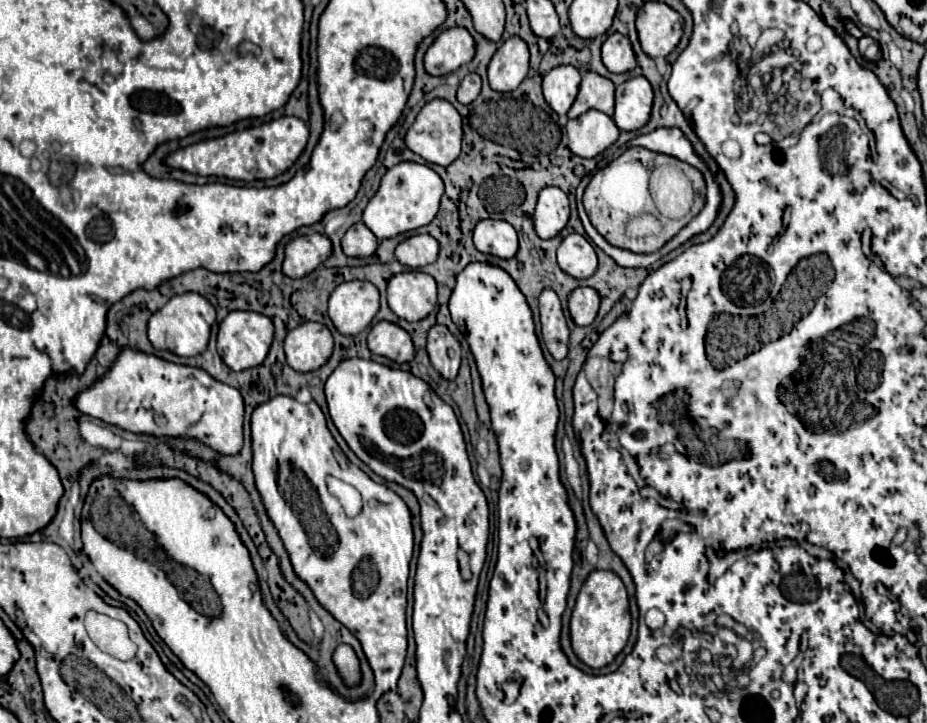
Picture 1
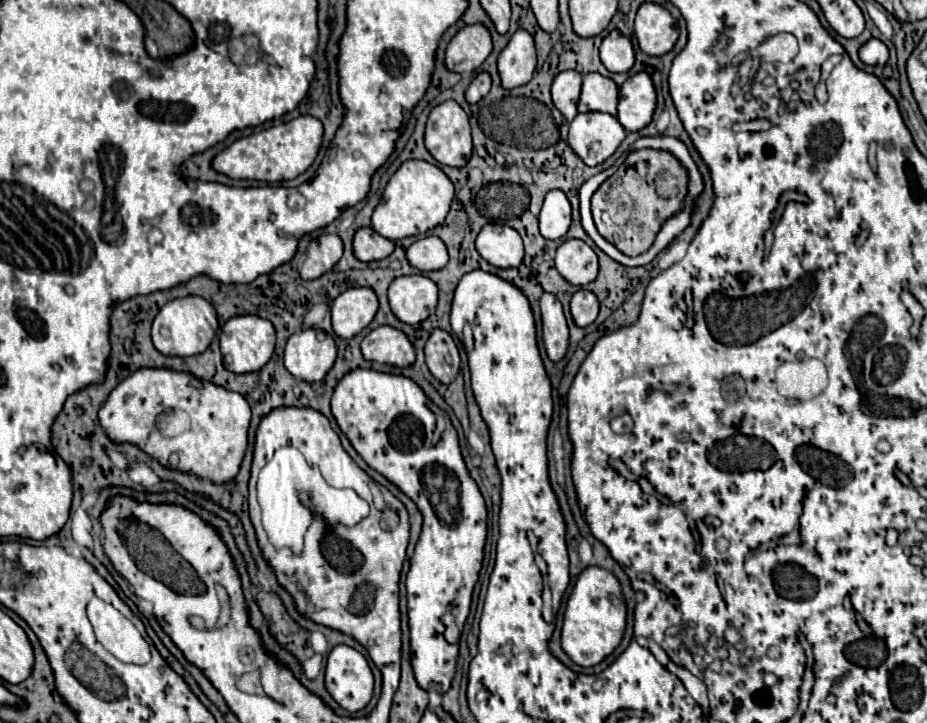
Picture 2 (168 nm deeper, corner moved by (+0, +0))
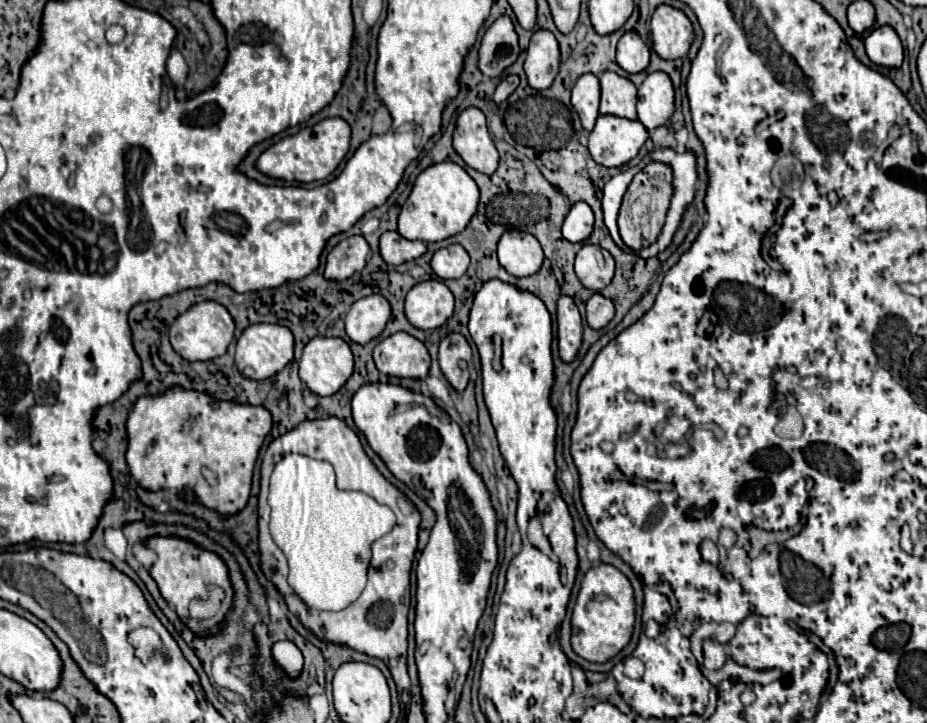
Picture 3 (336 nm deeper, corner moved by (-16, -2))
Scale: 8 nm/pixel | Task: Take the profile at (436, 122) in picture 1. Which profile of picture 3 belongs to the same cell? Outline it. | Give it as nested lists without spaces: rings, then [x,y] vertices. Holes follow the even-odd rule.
[[[468,107],[458,115],[452,145],[454,151],[472,169],[486,175],[492,175],[496,171],[498,151],[488,135],[486,117],[478,107]]]

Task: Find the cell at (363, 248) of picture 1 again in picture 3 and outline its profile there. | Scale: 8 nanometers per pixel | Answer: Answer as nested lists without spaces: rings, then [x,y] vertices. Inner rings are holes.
[[[386,231],[380,237],[380,255],[388,265],[402,265],[418,259],[426,251],[426,243],[400,237],[396,231]]]

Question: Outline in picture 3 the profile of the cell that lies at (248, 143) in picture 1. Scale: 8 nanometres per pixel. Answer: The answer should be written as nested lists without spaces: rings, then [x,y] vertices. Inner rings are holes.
[[[328,117],[312,127],[304,127],[296,135],[288,135],[278,143],[270,145],[258,159],[256,169],[268,177],[284,179],[284,181],[298,181],[298,183],[312,183],[326,179],[344,159],[350,147],[350,127],[340,117]]]

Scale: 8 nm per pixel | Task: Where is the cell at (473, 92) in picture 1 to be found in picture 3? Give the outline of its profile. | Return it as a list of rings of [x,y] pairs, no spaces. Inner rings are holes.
[[[508,75],[508,77],[504,77],[498,85],[496,85],[496,89],[494,89],[494,103],[498,105],[498,103],[502,103],[504,99],[508,99],[508,95],[518,87],[518,75]]]

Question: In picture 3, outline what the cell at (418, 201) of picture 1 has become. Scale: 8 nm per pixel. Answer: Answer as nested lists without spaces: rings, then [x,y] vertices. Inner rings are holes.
[[[442,161],[424,169],[412,187],[410,197],[406,199],[398,215],[398,233],[404,239],[418,239],[424,243],[442,241],[450,235],[460,233],[478,207],[478,187],[474,179],[456,163]]]

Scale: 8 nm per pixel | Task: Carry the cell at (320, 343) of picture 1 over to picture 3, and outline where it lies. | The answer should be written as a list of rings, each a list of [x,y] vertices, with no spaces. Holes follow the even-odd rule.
[[[314,337],[300,357],[300,379],[320,397],[334,395],[352,375],[354,359],[340,337]]]

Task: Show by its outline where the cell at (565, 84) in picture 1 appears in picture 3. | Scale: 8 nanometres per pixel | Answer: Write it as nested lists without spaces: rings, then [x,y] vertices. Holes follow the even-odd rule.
[[[592,73],[582,75],[572,89],[572,107],[576,109],[586,131],[592,131],[598,117],[598,101],[600,101],[600,83]]]

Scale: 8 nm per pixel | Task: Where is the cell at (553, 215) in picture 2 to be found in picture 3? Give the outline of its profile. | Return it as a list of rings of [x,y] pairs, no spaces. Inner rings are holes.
[[[578,201],[572,205],[572,209],[564,219],[562,235],[570,243],[584,243],[592,233],[592,225],[594,225],[592,209],[584,201]]]

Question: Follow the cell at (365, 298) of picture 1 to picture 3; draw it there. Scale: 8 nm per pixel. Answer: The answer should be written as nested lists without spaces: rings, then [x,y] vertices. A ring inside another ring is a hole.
[[[384,295],[358,299],[346,315],[346,335],[354,343],[368,343],[378,337],[390,319],[390,303]]]

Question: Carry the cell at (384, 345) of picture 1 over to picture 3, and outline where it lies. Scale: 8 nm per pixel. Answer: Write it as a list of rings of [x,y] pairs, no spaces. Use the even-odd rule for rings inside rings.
[[[398,331],[374,347],[374,363],[384,375],[424,379],[430,369],[430,355],[422,341]]]

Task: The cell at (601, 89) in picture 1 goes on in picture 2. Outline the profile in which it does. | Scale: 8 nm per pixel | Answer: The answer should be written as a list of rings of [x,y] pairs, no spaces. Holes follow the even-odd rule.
[[[588,73],[582,81],[582,93],[578,101],[578,111],[604,111],[616,115],[618,105],[618,85],[610,77],[602,77],[600,73]]]

